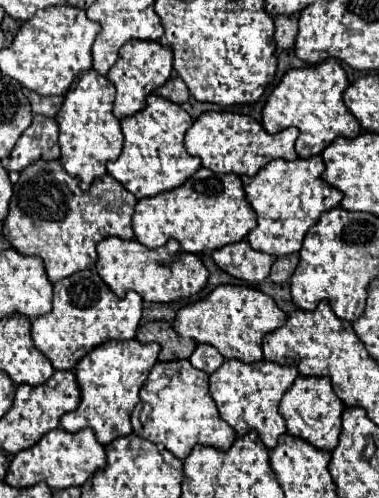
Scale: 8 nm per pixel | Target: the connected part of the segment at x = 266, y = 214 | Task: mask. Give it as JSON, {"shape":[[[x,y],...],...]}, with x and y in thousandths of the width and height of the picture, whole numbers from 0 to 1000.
{"shape":[[[844,311],[818,319],[723,319],[697,339],[686,339],[670,355],[639,355],[649,396],[681,432],[681,452],[660,464],[654,488],[665,500],[749,516],[765,508],[786,508],[802,484],[807,464],[834,452],[839,436],[855,424],[871,424],[897,412],[902,384],[881,380],[850,359],[855,323]]]}

